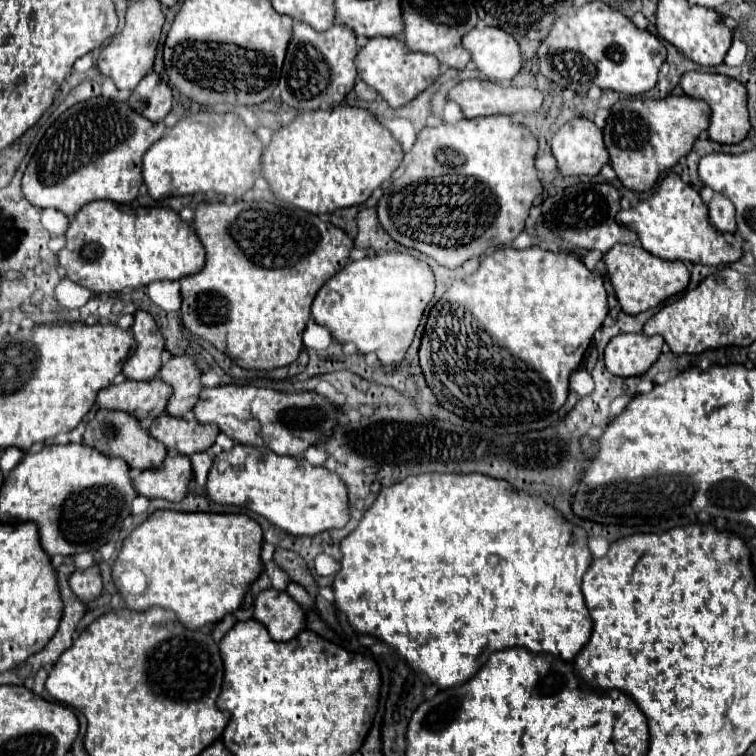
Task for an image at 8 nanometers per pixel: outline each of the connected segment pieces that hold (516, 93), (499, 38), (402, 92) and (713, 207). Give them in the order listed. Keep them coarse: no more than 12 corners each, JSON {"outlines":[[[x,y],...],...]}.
{"outlines":[[[468,79],[450,99],[472,119],[534,113],[544,95],[534,87],[502,87]],[[476,25],[462,37],[490,81],[510,81],[522,67],[516,39]],[[372,37],[358,77],[402,107],[440,75],[440,61],[402,37]],[[714,193],[710,221],[722,233],[736,231],[734,205]]]}

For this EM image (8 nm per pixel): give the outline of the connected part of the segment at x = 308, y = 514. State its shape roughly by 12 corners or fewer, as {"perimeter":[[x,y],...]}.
{"perimeter":[[236,445],[206,495],[296,537],[344,527],[348,489],[298,457]]}

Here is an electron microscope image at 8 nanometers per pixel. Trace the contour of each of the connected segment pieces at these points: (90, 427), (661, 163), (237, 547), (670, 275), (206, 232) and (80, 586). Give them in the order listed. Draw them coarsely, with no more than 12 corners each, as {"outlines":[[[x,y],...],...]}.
{"outlines":[[[98,409],[84,443],[140,471],[168,453],[130,413]],[[688,95],[622,99],[604,127],[626,189],[650,191],[708,129]],[[160,509],[124,541],[128,609],[190,629],[236,611],[264,571],[242,513]],[[640,245],[604,255],[622,311],[636,315],[684,291],[690,271]],[[200,203],[180,315],[244,369],[296,361],[350,261],[330,221]],[[98,563],[76,571],[70,587],[84,603],[104,587]]]}

